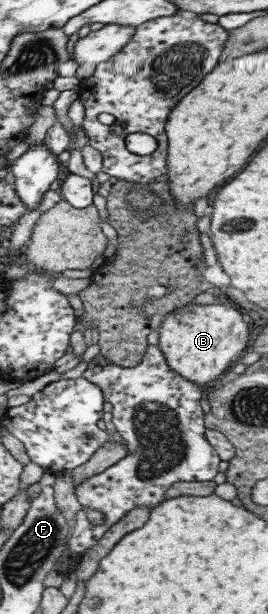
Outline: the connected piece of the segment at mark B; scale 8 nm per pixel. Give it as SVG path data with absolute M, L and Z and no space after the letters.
M191 301L177 309L163 316L157 333L159 350L169 368L185 381L211 384L235 365L247 350L249 328L239 312L221 302L201 305Z

